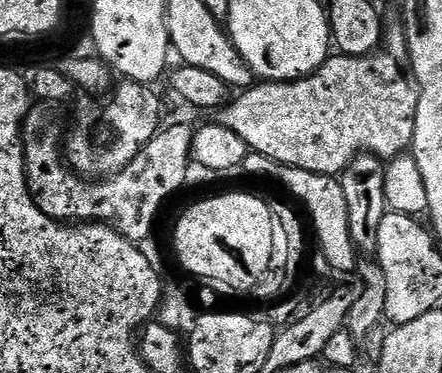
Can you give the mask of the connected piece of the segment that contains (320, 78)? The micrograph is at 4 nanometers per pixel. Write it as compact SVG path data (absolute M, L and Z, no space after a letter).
M395 16L386 18L382 44L373 54L357 57L337 53L328 56L309 76L297 80L259 81L238 95L241 96L220 110L217 119L241 137L254 154L307 172L338 176L362 153L390 161L410 148L420 104L420 85L408 55L406 30Z

